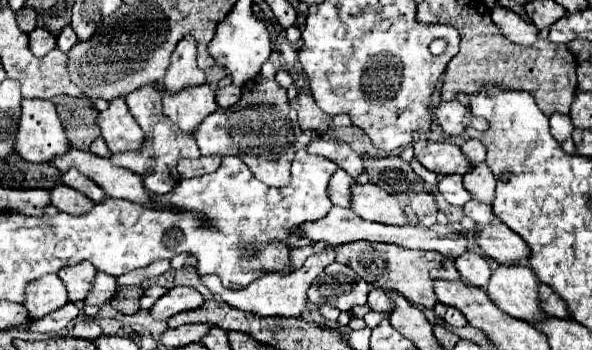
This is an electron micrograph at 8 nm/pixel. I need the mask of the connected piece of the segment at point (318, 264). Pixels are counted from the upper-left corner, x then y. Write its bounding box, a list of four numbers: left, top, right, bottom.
[201,248,335,318]

